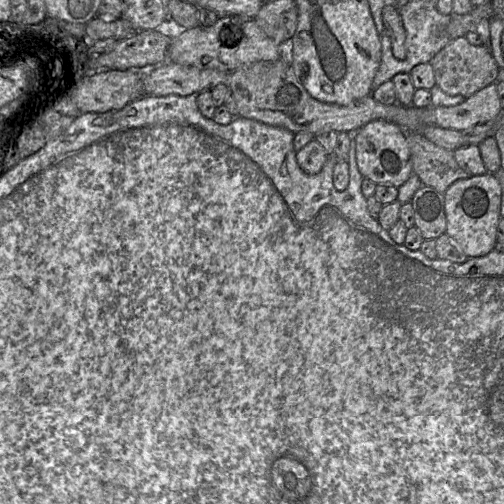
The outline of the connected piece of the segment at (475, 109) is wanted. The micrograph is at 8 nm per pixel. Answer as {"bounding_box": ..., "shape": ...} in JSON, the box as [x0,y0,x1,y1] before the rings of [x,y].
{"bounding_box":[424,82,501,130],"shape":[[[496,82],[455,106],[424,107],[431,111],[431,125],[443,129],[468,130],[493,120],[501,111]]]}

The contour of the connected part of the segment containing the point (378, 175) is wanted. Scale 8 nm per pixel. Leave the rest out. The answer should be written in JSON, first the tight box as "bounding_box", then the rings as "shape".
{"bounding_box":[354,120,413,186],"shape":[[[373,120],[354,132],[356,162],[361,175],[375,184],[401,186],[413,173],[406,133],[394,123]]]}

